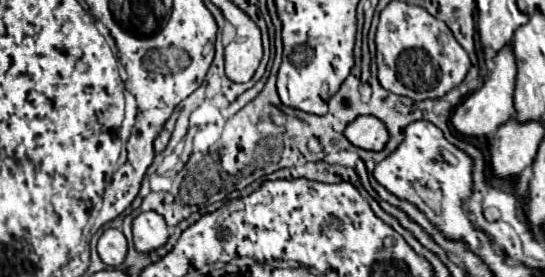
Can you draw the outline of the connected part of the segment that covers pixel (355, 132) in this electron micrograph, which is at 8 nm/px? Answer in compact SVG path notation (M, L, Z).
M358 116L354 122L346 126L344 136L354 146L362 150L374 150L374 152L380 152L390 138L384 122L376 116Z

